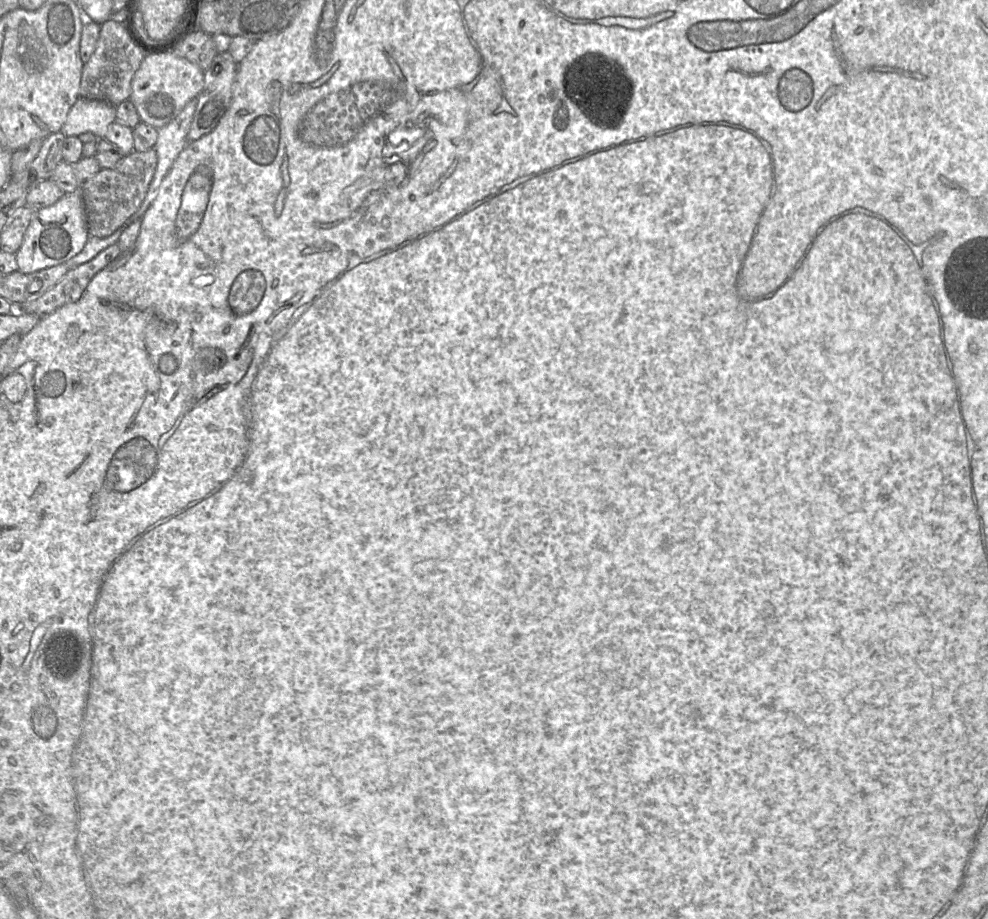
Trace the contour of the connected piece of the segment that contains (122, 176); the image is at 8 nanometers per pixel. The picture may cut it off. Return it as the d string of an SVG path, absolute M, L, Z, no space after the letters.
M155 149L132 151L112 168L102 168L81 189L87 217L89 237L105 238L113 234L123 222L142 205L158 163Z

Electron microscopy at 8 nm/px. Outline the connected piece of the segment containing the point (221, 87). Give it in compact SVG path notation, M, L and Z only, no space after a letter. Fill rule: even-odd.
M228 51L218 53L204 72L204 87L188 132L188 142L210 133L228 110L238 64Z

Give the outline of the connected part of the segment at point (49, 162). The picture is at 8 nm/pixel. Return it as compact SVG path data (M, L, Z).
M61 131L46 137L36 158L20 174L11 176L7 184L22 179L32 179L32 181L50 179L56 166L63 160L62 147L64 140L65 136Z

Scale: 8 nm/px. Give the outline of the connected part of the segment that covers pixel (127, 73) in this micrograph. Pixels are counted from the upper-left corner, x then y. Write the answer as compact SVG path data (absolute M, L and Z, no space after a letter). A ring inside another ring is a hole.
M108 19L101 24L96 48L89 61L83 64L79 95L82 98L95 99L117 106L129 99L131 82L139 69L145 53L134 43L123 23Z

